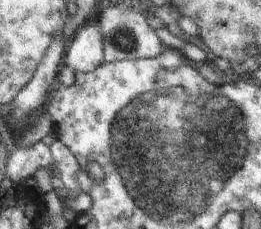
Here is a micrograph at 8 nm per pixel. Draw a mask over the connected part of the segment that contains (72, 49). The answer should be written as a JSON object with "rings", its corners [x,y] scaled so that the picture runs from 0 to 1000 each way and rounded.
{"rings":[[[314,100],[291,127],[284,166],[257,192],[241,284],[261,284],[280,310],[352,314],[398,266],[395,162],[379,109]]]}

